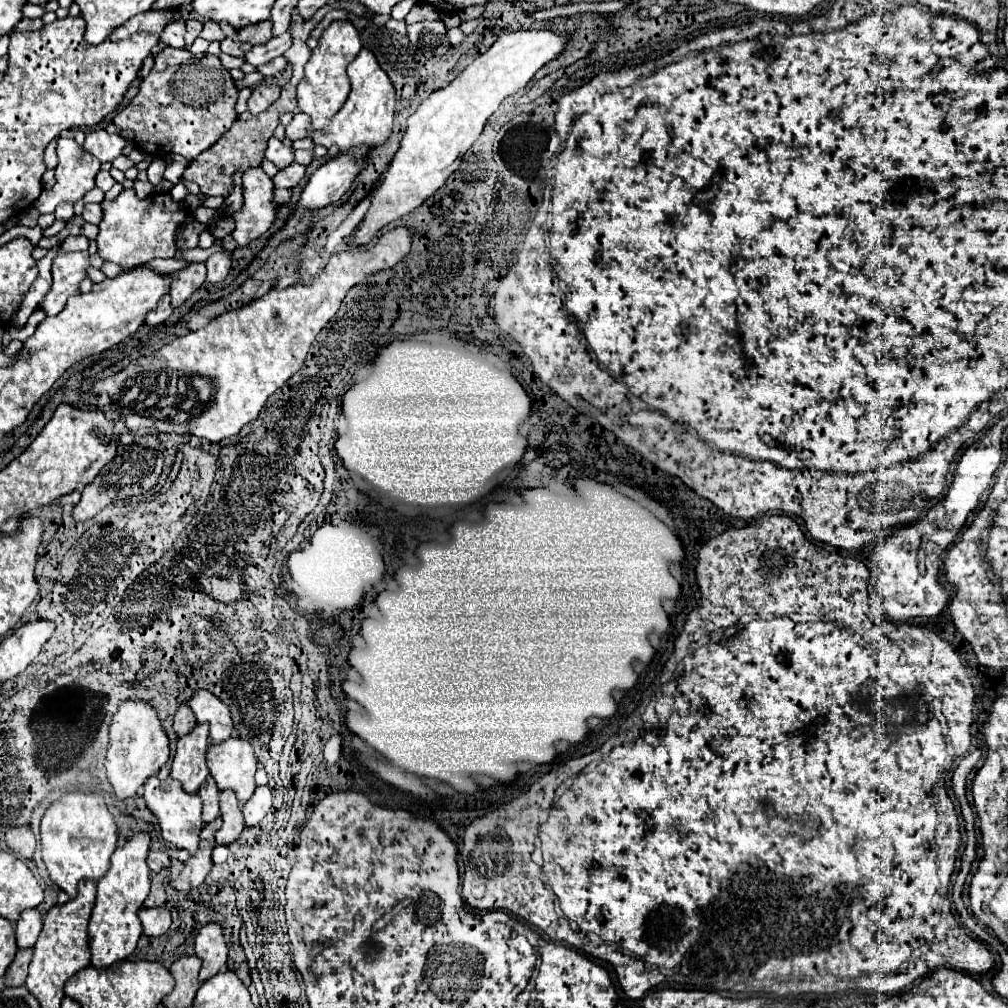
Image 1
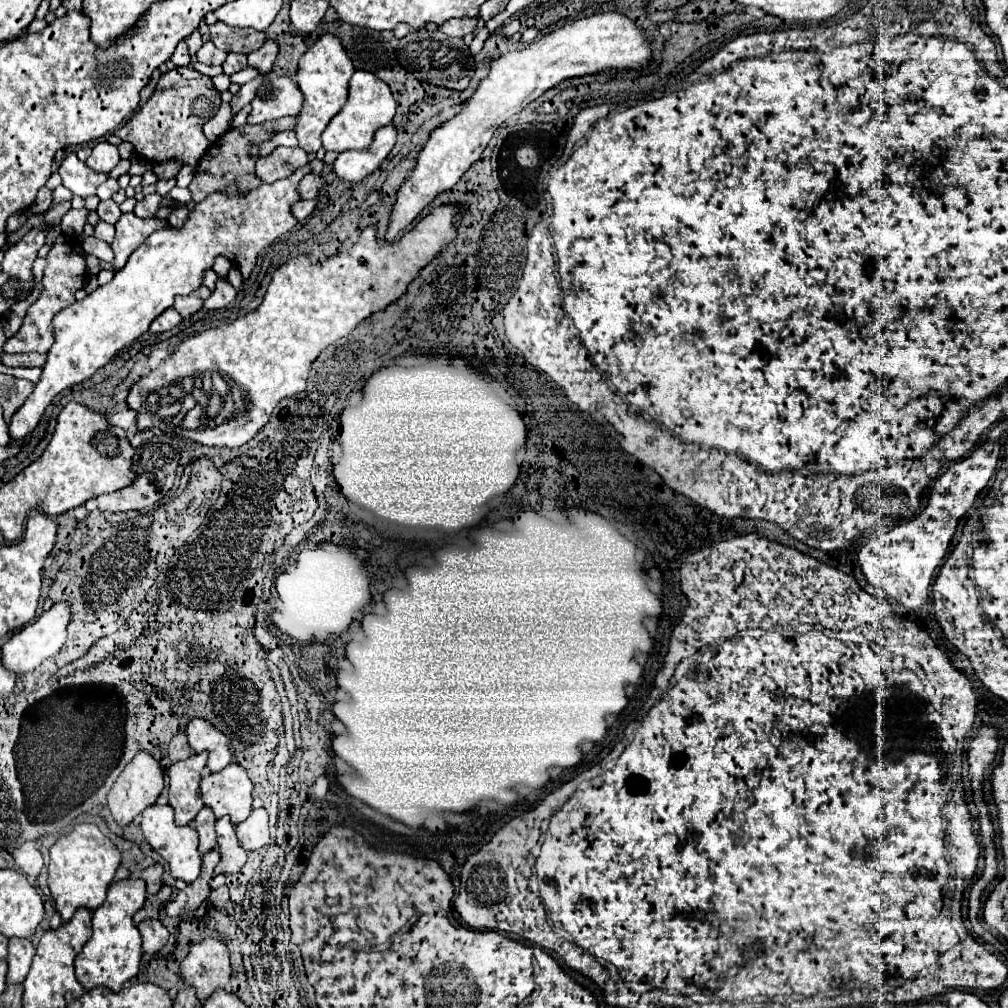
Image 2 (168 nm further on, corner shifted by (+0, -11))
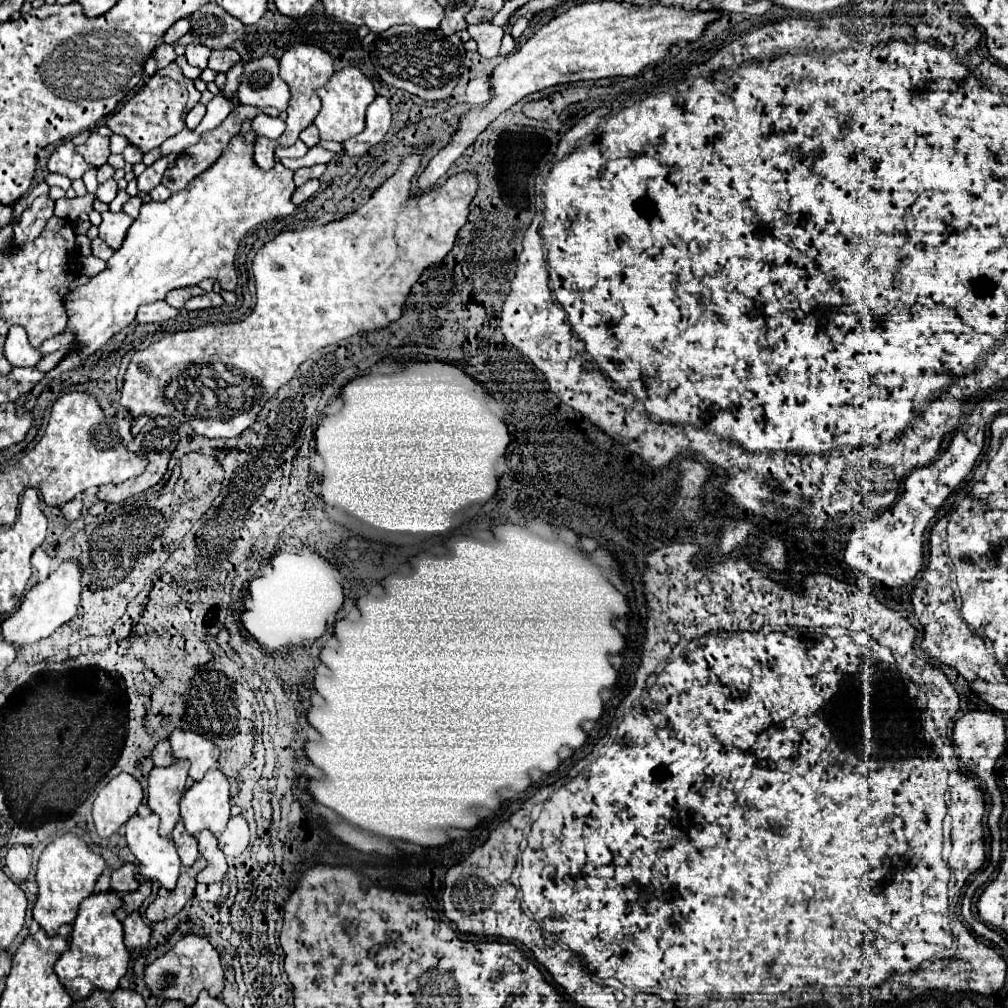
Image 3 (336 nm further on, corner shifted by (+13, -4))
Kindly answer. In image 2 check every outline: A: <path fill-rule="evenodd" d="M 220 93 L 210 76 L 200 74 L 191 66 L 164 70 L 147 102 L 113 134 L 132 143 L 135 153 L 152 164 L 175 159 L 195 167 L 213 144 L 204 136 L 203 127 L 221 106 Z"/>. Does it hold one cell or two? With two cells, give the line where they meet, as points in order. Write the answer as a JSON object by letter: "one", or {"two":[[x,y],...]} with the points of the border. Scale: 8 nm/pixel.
{"A":"one"}

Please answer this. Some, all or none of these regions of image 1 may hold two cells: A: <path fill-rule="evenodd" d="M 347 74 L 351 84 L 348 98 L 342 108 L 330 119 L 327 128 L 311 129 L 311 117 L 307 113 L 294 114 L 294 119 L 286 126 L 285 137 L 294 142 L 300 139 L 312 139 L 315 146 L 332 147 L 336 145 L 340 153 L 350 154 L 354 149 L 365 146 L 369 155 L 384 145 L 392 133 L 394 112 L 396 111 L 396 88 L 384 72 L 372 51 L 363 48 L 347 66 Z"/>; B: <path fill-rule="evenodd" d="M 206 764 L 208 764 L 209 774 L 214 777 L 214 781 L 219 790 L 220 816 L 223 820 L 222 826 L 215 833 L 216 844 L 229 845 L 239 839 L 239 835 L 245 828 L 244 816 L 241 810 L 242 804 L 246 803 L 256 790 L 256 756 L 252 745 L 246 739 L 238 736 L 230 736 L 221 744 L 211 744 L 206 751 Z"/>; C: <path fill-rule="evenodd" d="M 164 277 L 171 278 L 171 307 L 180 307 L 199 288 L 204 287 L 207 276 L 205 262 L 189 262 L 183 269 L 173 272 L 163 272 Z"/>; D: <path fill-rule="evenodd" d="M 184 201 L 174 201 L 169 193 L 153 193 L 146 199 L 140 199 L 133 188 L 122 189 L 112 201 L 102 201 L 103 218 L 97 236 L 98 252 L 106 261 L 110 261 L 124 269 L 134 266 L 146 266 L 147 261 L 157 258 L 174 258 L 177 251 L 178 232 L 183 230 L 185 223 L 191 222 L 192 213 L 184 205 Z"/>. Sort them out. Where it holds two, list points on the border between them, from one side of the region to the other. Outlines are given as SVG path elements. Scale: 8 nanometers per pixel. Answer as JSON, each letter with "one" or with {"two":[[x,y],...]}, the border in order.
{"A":"one","B":{"two":[[221,790],[231,788],[241,805]]},"C":"one","D":"one"}

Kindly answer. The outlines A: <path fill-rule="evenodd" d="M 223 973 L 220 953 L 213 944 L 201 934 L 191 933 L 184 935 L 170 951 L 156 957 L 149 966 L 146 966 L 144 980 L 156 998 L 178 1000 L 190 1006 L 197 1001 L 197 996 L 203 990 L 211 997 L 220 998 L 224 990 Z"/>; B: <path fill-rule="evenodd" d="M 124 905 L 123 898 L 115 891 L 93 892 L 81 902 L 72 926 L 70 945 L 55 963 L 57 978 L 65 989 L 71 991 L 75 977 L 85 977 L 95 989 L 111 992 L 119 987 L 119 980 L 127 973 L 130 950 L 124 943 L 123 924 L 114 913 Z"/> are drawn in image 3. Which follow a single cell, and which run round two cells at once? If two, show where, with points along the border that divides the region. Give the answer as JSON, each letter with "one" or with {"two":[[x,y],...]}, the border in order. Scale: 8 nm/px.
{"A":"one","B":"one"}

